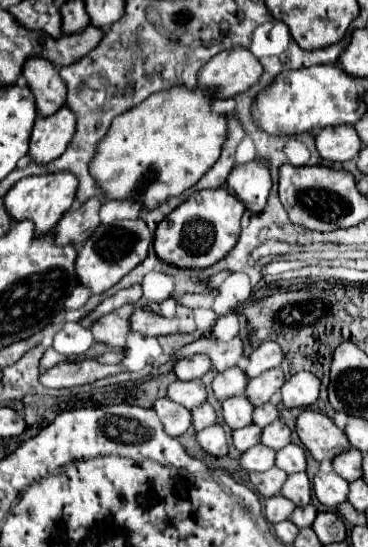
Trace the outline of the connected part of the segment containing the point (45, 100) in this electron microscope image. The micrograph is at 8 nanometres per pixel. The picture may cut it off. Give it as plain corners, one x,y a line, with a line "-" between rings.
29,58
23,66
23,78
35,96
39,116
53,116
65,106
65,82
51,62
43,58

